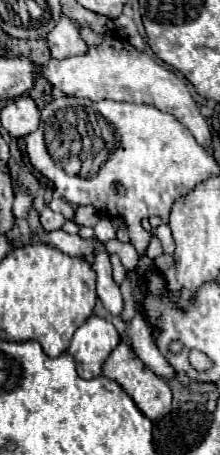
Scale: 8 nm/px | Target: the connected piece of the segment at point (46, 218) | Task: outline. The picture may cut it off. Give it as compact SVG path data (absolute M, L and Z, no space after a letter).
M44 207L44 211L40 213L40 223L42 223L44 231L56 231L56 229L62 229L64 221L66 221L64 215L52 211L50 207Z

